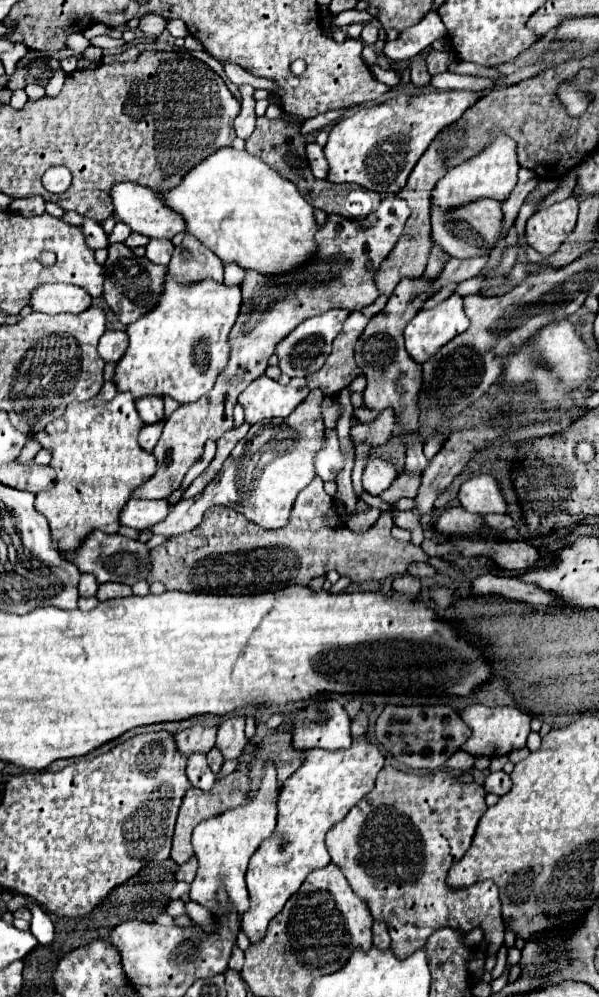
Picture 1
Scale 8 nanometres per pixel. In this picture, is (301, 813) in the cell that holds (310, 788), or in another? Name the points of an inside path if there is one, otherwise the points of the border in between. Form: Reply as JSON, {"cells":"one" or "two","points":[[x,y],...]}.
{"cells":"one","points":[[301,794]]}

